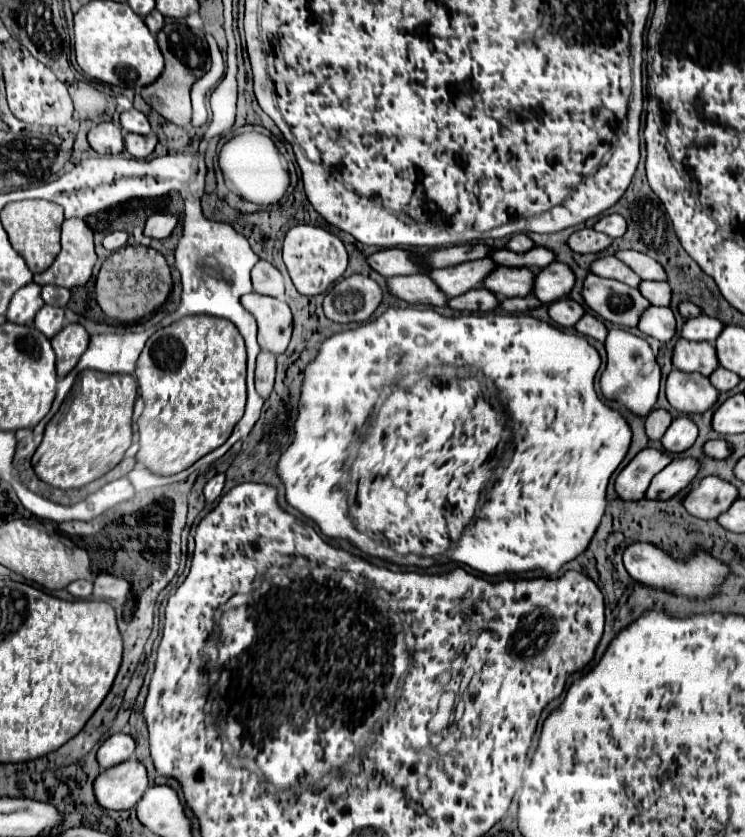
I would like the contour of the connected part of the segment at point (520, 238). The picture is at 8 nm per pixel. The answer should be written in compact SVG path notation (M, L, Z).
M512 235L512 239L506 243L506 249L514 251L514 253L524 253L532 247L534 247L534 243L526 235Z

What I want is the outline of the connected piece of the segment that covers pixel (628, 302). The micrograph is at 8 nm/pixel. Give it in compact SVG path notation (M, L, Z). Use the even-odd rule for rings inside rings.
M592 273L584 279L582 299L584 305L600 319L626 329L636 327L640 313L650 305L638 293L638 289L632 289L614 279L602 279Z

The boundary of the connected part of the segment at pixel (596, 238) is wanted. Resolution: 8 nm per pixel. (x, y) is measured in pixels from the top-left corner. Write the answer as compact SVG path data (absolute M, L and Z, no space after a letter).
M580 229L574 231L568 239L568 247L576 253L600 253L604 251L608 245L612 243L612 239L604 233L598 233L594 229Z

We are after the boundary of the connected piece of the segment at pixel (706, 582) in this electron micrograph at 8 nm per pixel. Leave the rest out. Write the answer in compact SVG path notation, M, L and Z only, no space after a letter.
M632 543L630 547L626 547L624 551L624 567L630 573L630 577L634 577L640 583L646 585L656 585L656 587L664 587L664 589L672 589L680 595L688 595L688 597L706 597L712 593L712 589L716 589L716 585L720 585L726 567L716 561L710 559L710 555L694 555L690 561L682 563L682 561L674 561L670 559L666 553L662 553L658 547L650 545L650 543Z

